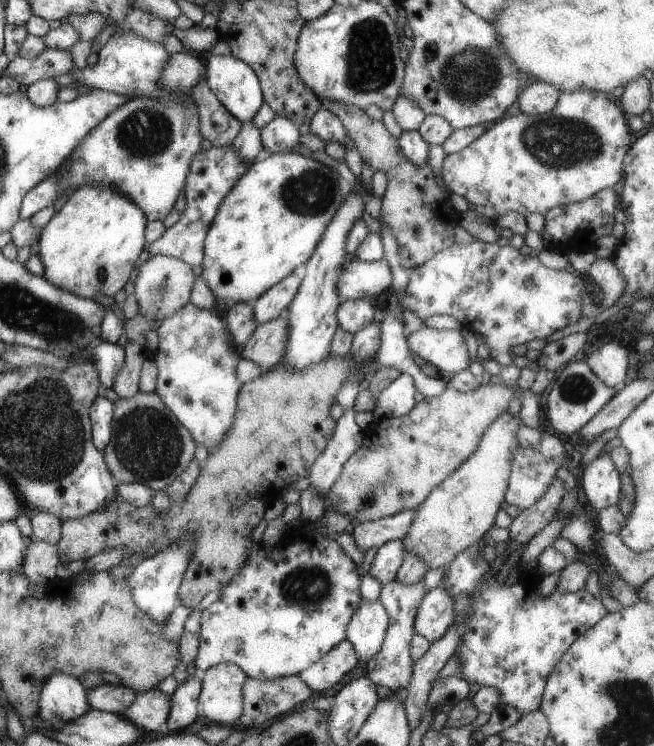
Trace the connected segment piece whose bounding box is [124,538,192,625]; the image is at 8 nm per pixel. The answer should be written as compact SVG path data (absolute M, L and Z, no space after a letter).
M180 538L178 542L170 544L168 548L144 559L135 566L136 568L130 572L130 576L124 580L124 586L132 590L136 606L140 610L144 610L153 621L160 625L164 625L172 611L181 604L179 587L186 568L188 568L190 556L192 556L192 542L188 538Z

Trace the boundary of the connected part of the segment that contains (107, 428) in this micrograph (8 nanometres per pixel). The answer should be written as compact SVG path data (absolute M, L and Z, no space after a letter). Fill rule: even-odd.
M104 396L95 398L90 406L90 420L92 421L92 440L94 446L103 452L112 438L112 422L114 421L114 403Z

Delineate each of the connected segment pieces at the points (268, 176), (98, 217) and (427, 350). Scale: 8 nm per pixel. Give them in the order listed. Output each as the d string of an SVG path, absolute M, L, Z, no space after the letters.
M297 152L262 155L251 164L248 172L222 200L204 240L201 275L218 302L229 307L256 299L295 268L308 262L328 228L328 222L332 222L336 210L344 202L345 197L338 188L338 177L334 168Z
M80 186L63 205L59 205L56 214L42 228L43 234L38 238L38 256L44 267L44 278L52 286L68 290L70 294L76 294L80 298L94 299L98 294L114 297L130 280L130 272L138 265L138 258L147 245L147 222L146 214L140 210L140 206L136 206L114 186Z
M420 328L409 334L407 343L414 354L434 364L444 376L456 374L470 365L468 346L456 329Z

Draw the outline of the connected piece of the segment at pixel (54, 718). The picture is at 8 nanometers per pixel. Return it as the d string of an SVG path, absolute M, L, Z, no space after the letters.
M60 673L44 680L39 706L40 718L52 726L72 722L91 709L88 692L80 679Z

